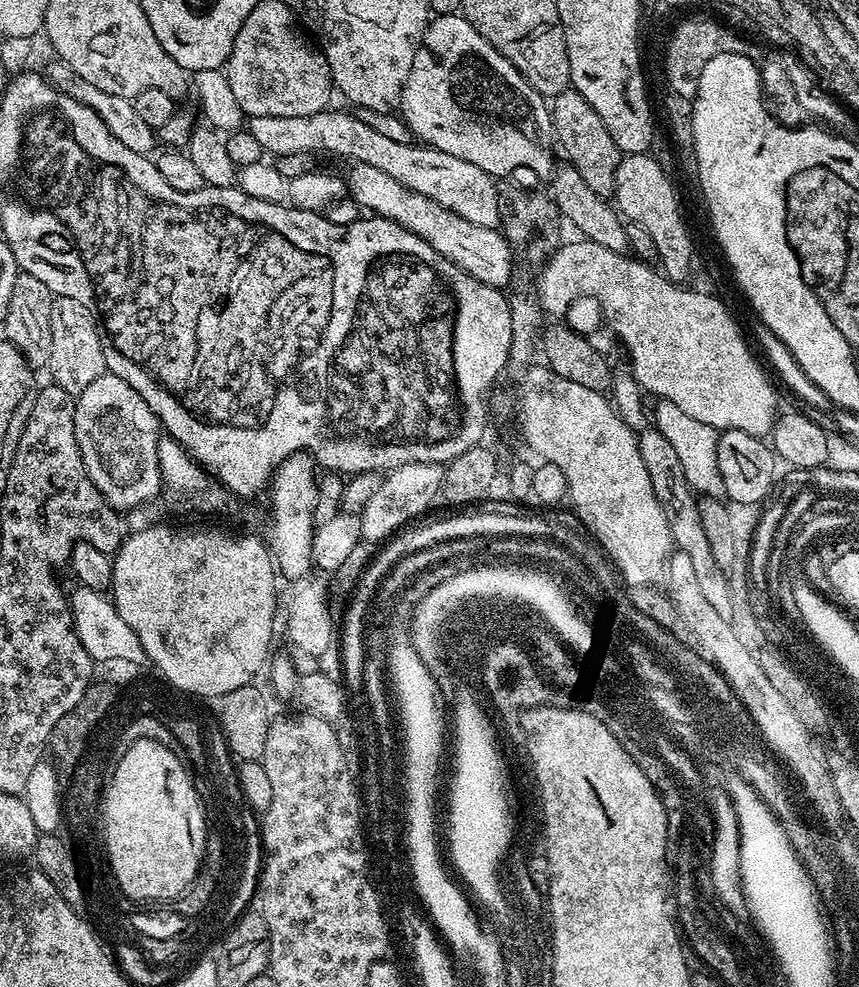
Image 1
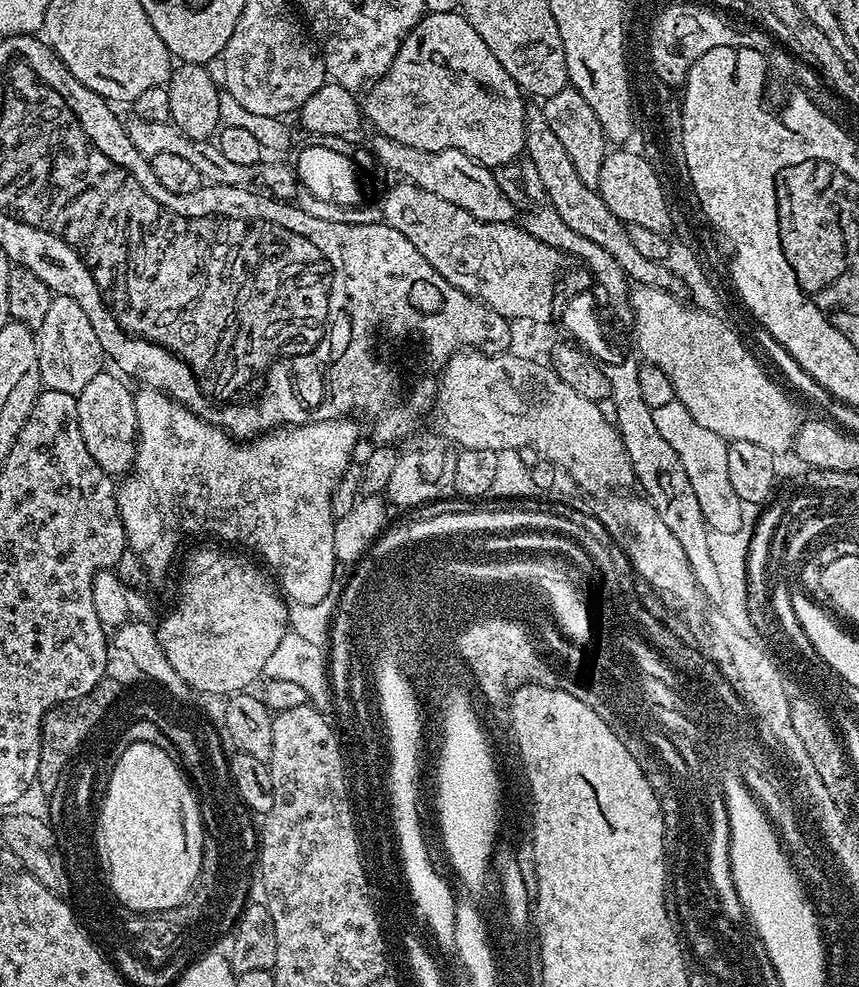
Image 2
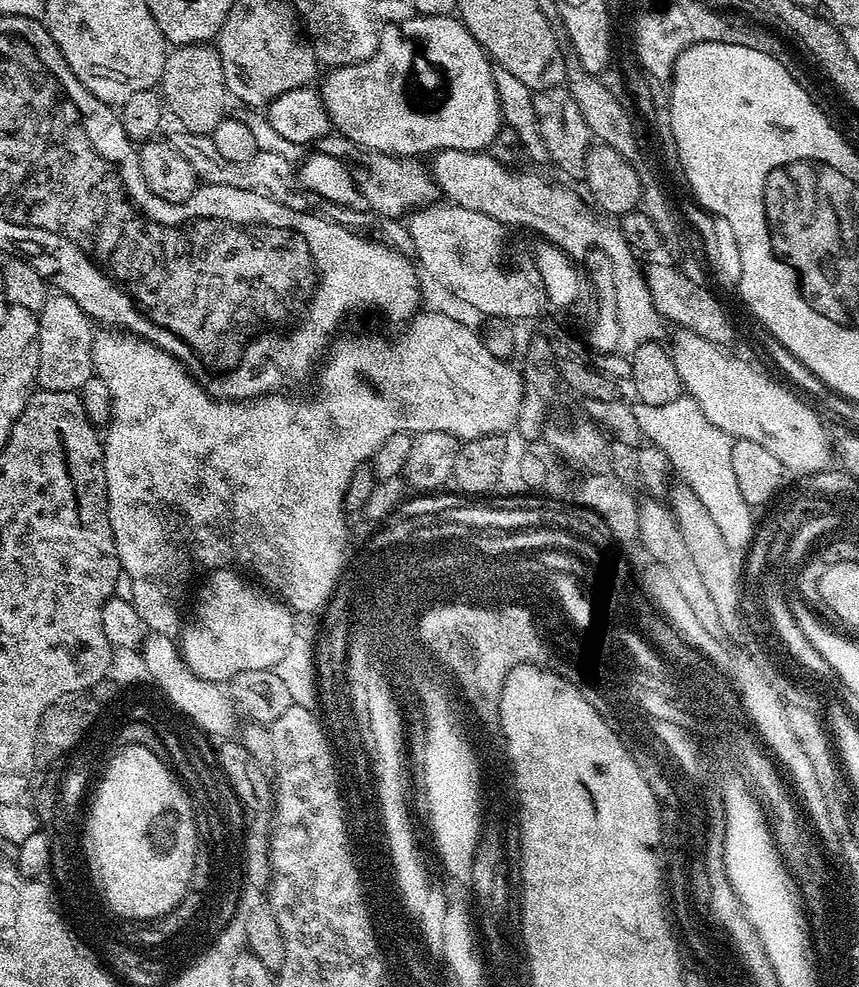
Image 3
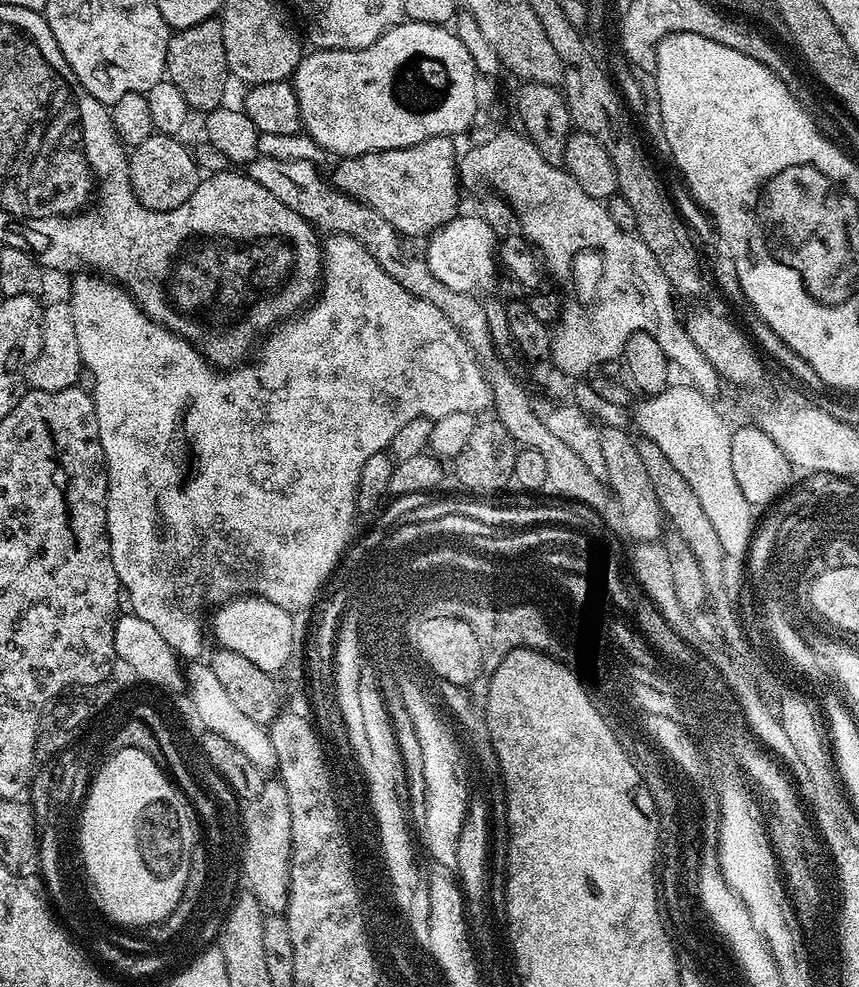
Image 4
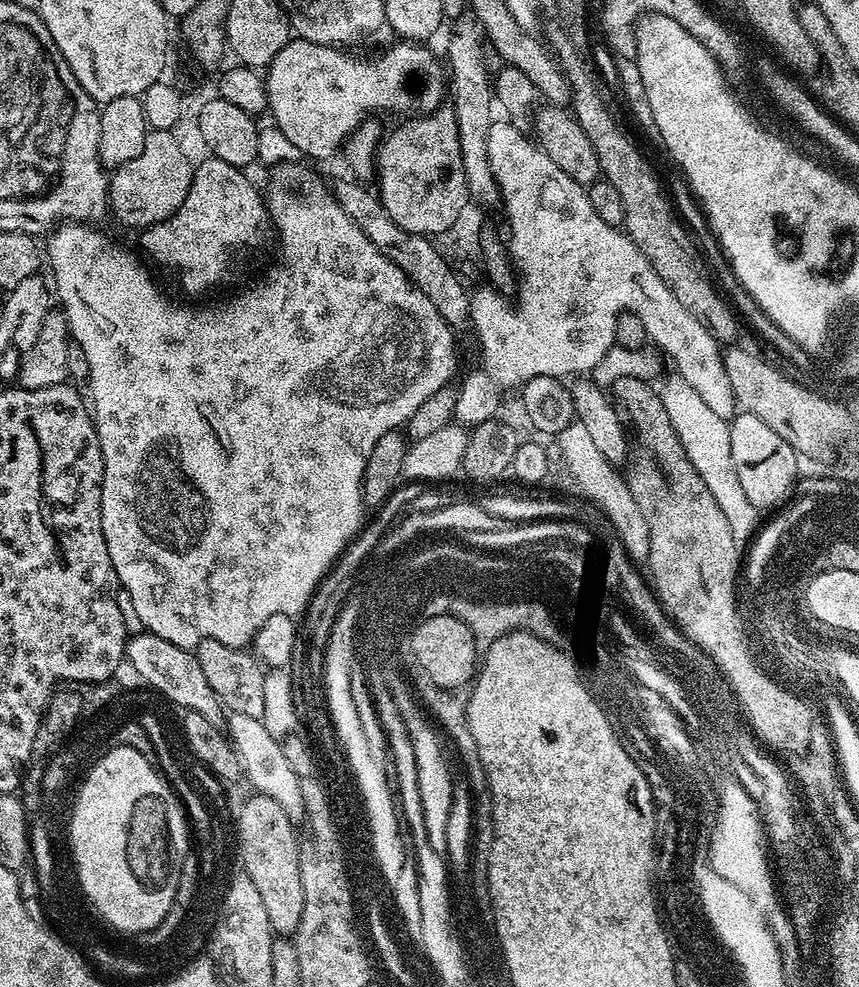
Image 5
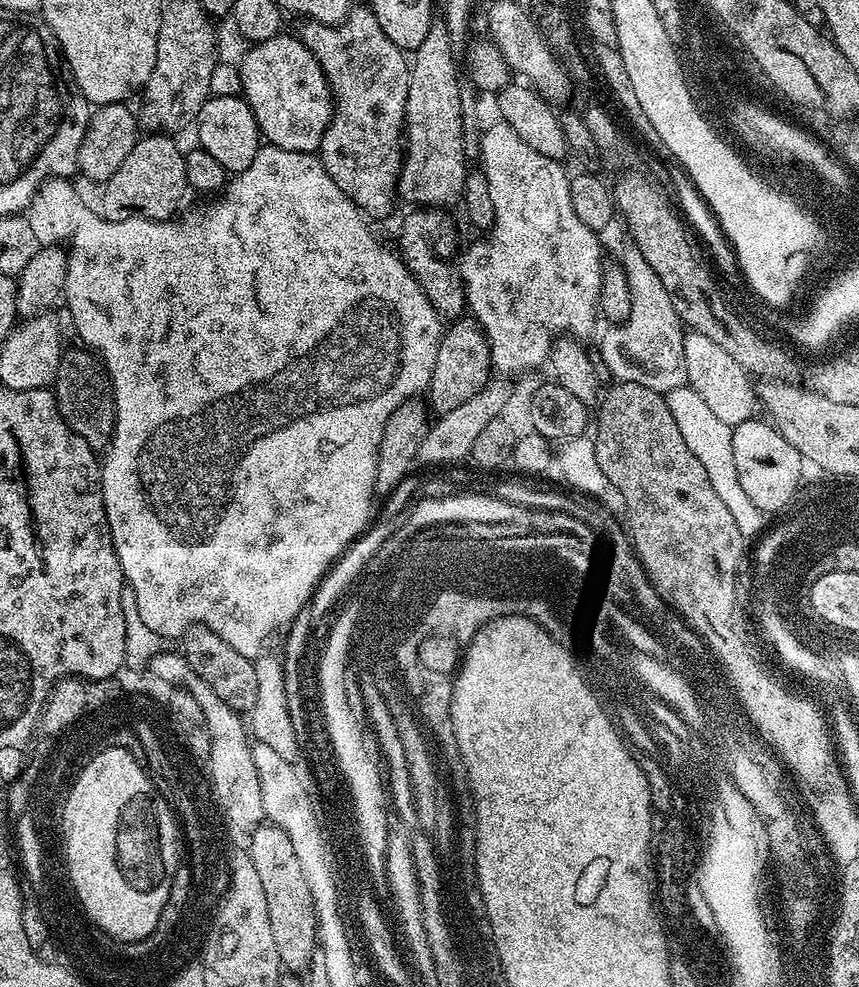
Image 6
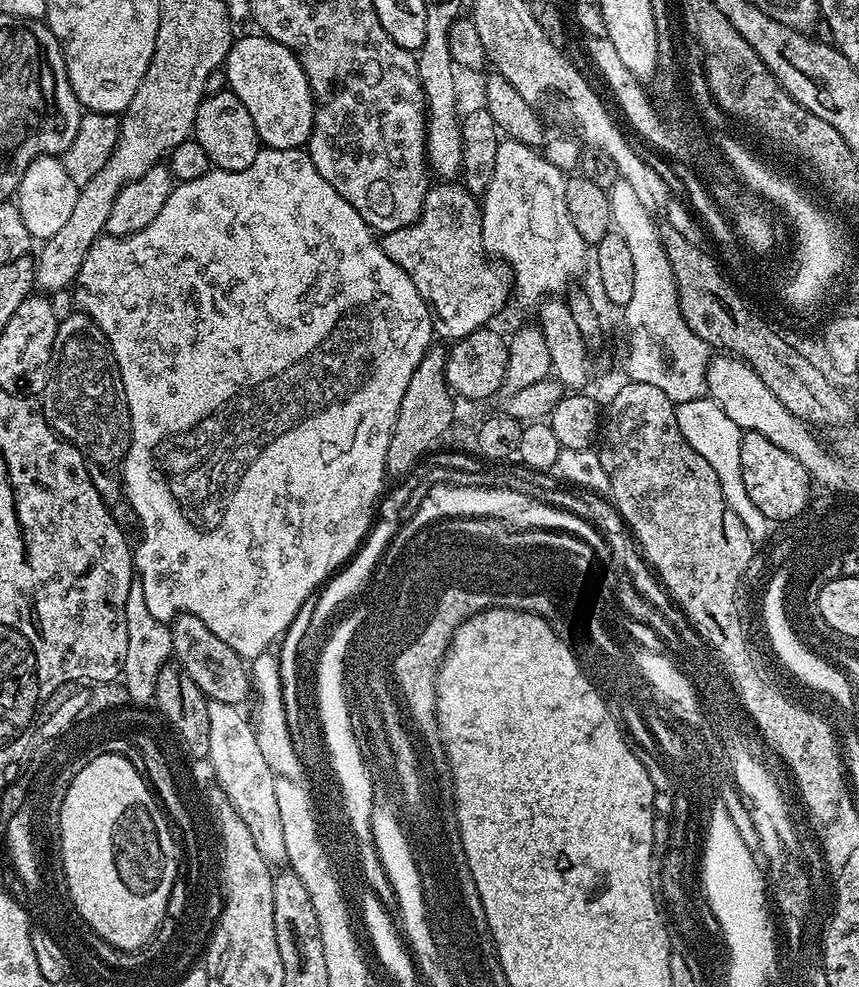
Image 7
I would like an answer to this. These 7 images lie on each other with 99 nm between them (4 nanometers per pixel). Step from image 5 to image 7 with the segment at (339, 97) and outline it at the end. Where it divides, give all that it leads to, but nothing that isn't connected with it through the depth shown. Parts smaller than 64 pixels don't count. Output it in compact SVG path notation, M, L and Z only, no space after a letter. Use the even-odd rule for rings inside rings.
M255 34L233 39L228 59L222 65L223 75L230 91L246 106L254 118L261 145L266 148L303 149L308 143L314 122L316 104L312 101L310 82L300 65L300 59L282 42L269 36Z

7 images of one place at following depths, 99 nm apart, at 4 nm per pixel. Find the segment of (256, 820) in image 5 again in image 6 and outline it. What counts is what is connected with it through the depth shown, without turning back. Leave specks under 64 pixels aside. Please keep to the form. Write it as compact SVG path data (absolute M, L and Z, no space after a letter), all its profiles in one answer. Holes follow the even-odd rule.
M274 823L259 825L251 836L252 841L246 845L246 851L258 870L258 879L266 894L266 911L270 913L270 930L274 934L274 946L278 946L278 958L281 965L292 967L289 969L307 969L318 952L316 911L314 898L310 898L310 885L306 883L306 873L298 863L298 854L294 854L294 845L290 843L286 830Z

